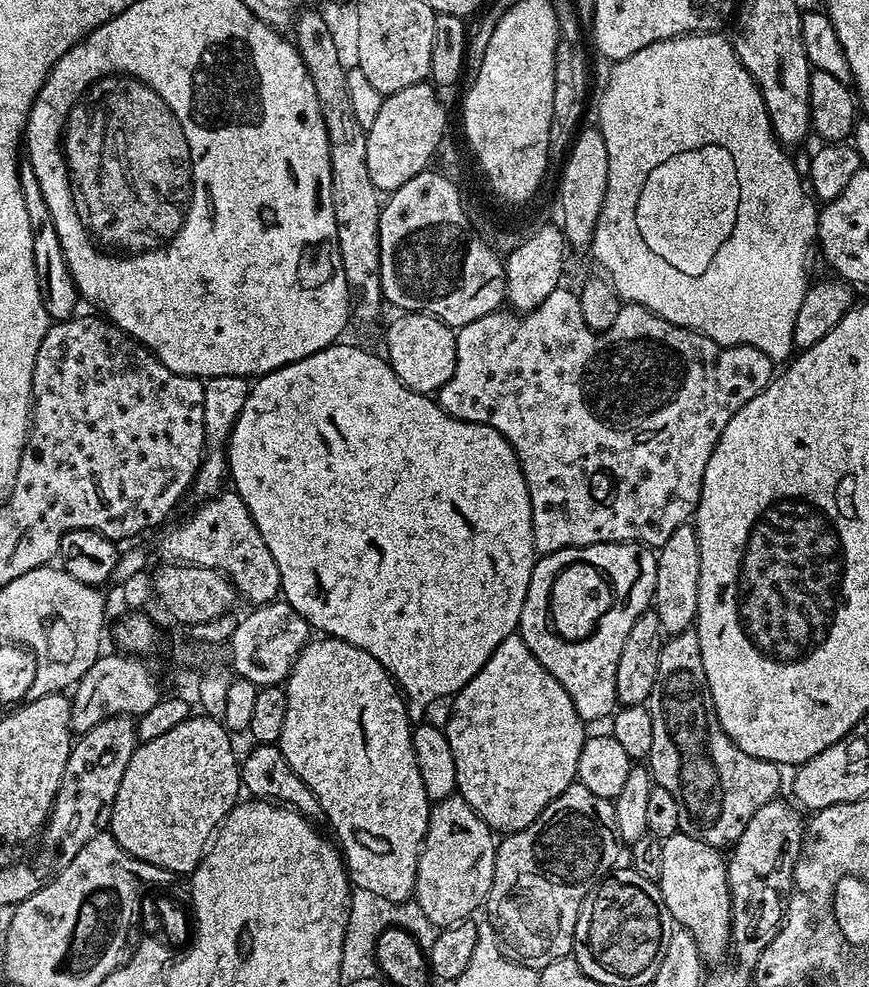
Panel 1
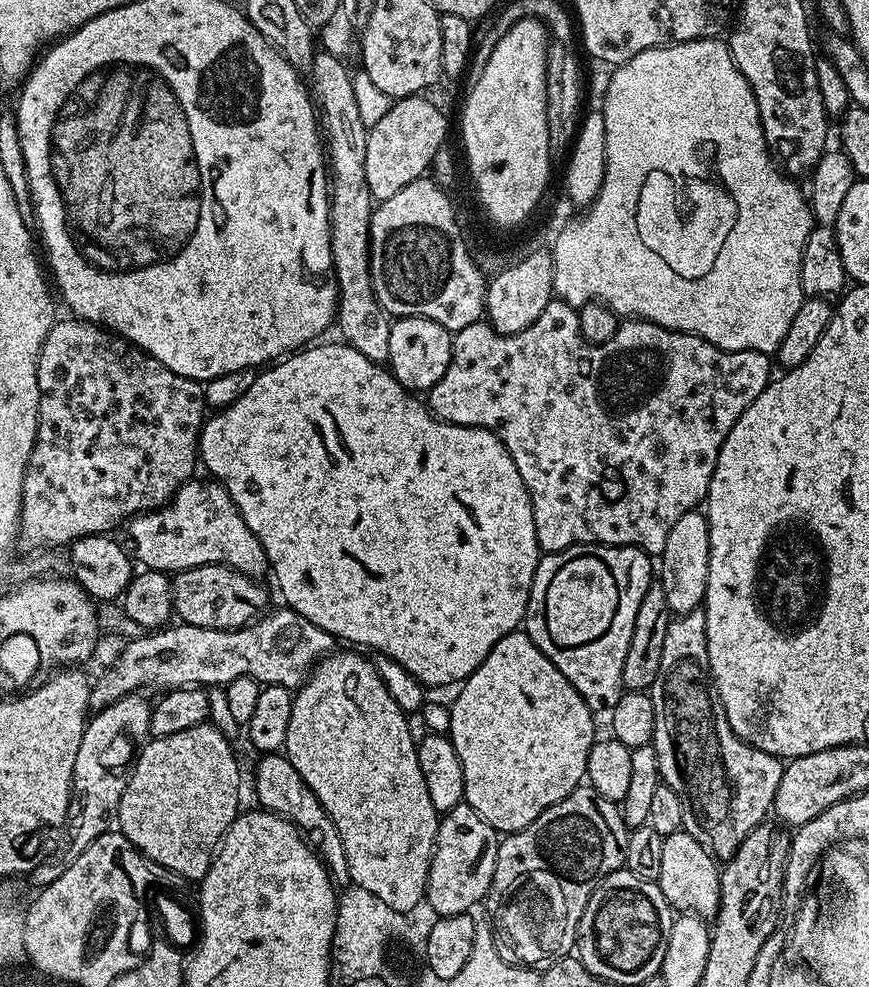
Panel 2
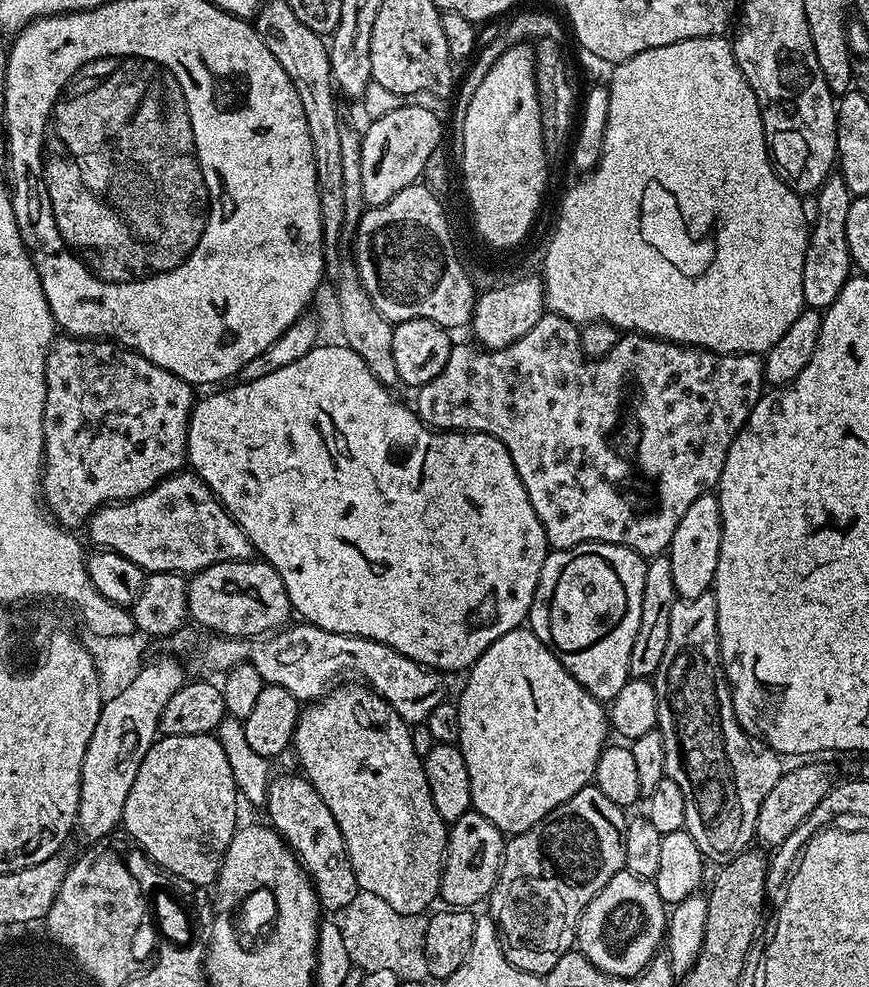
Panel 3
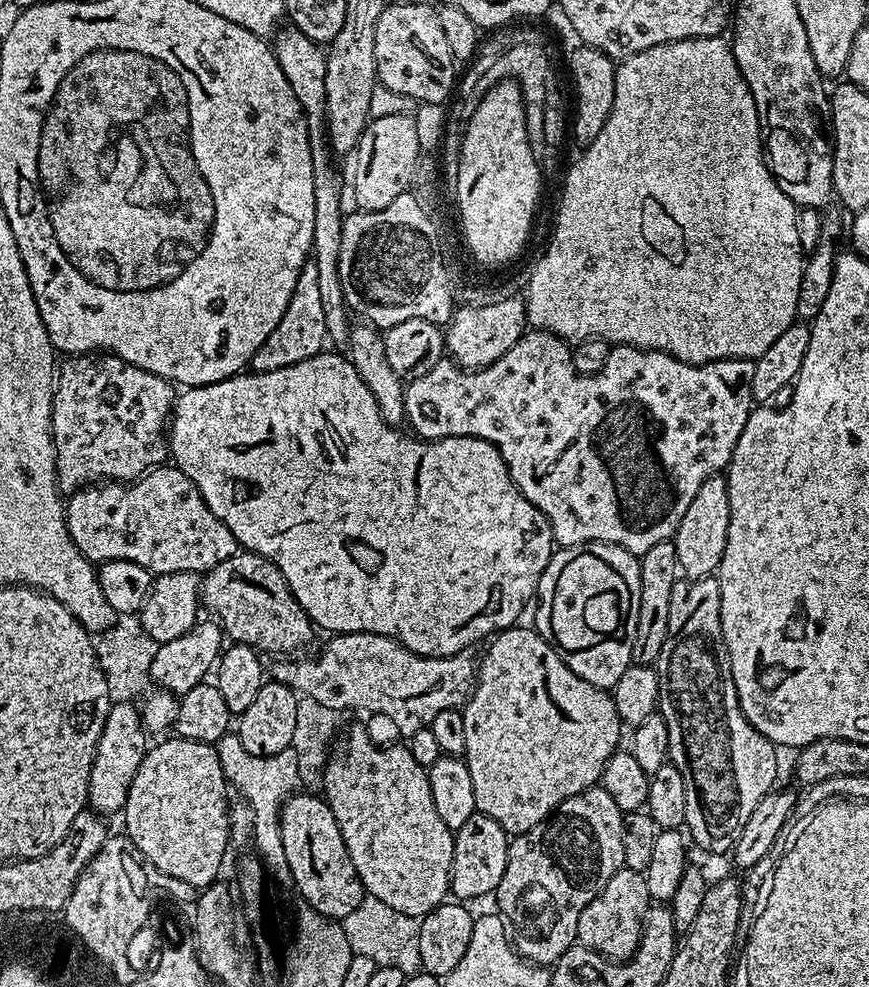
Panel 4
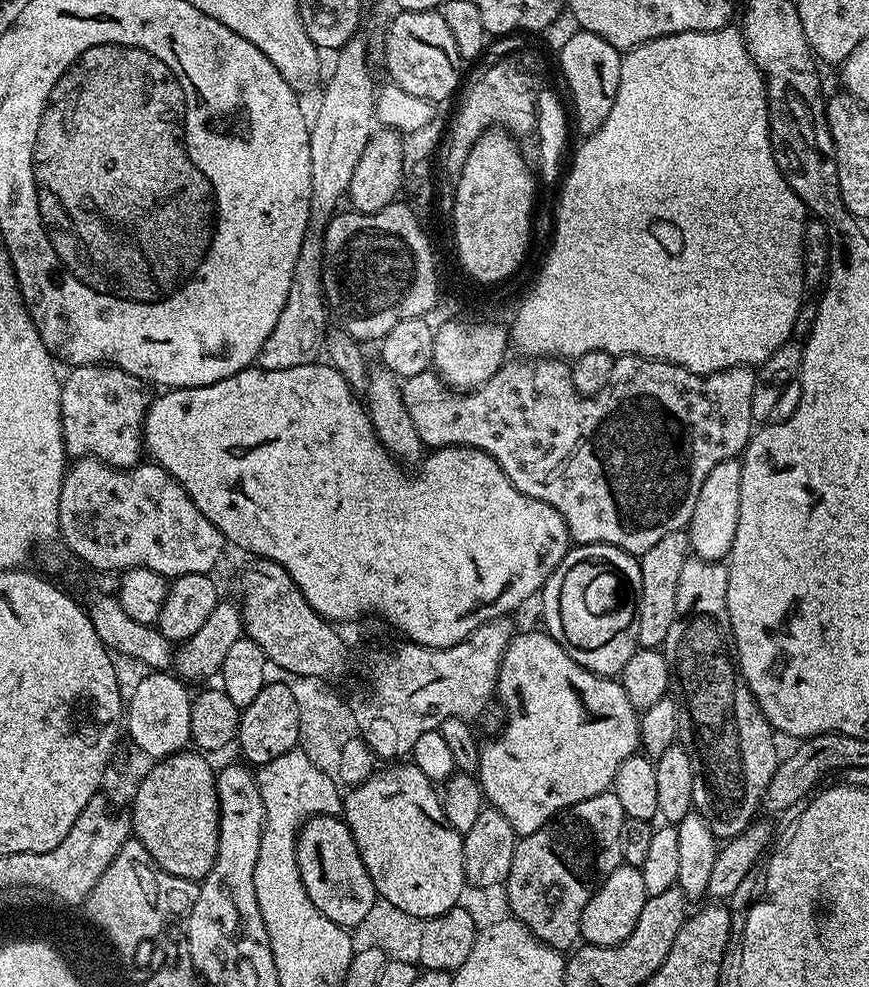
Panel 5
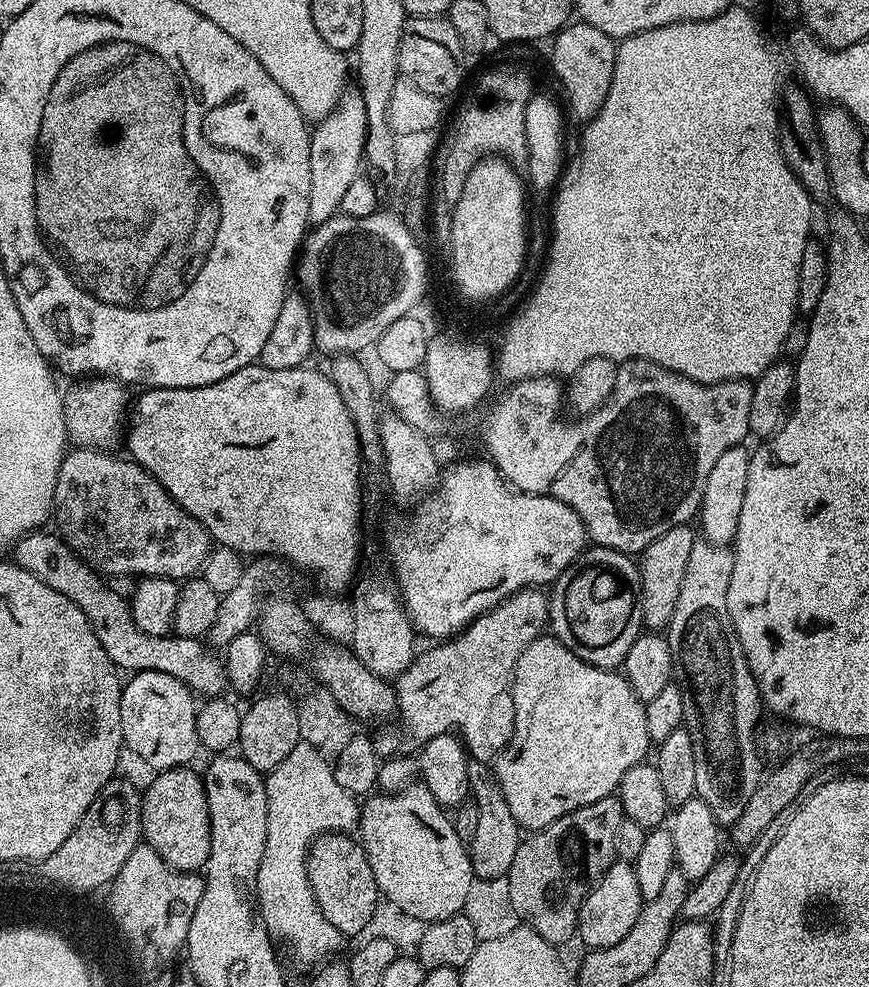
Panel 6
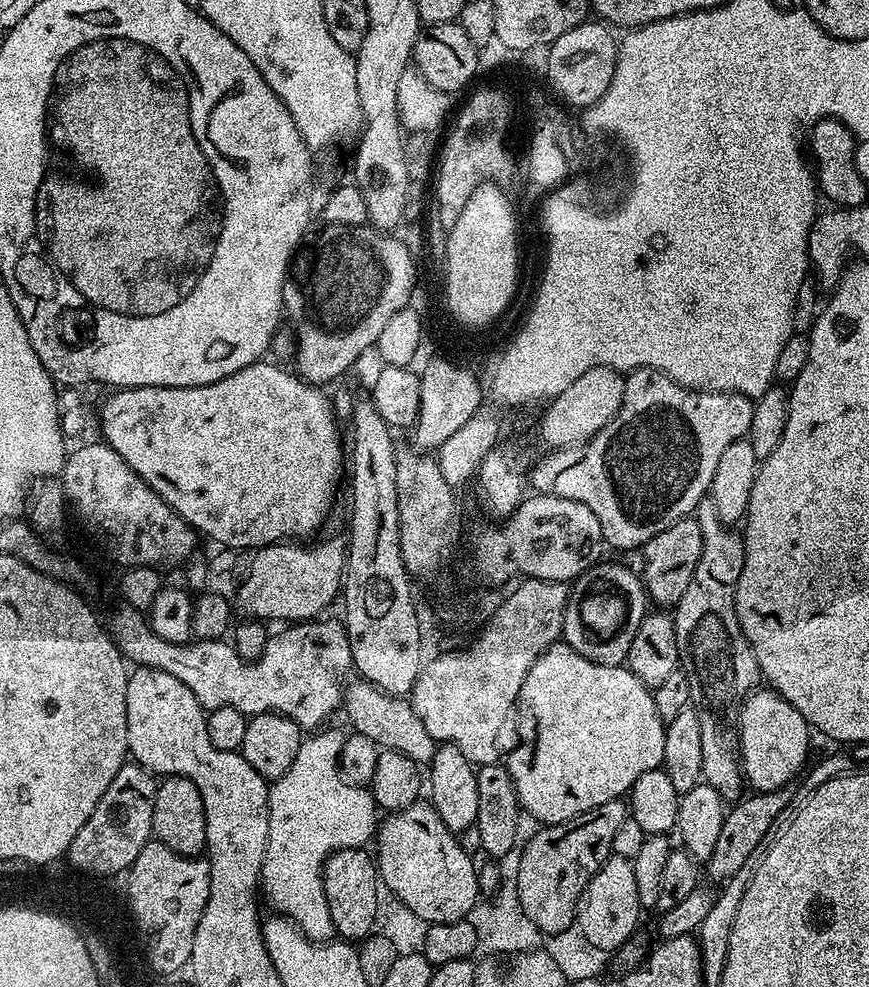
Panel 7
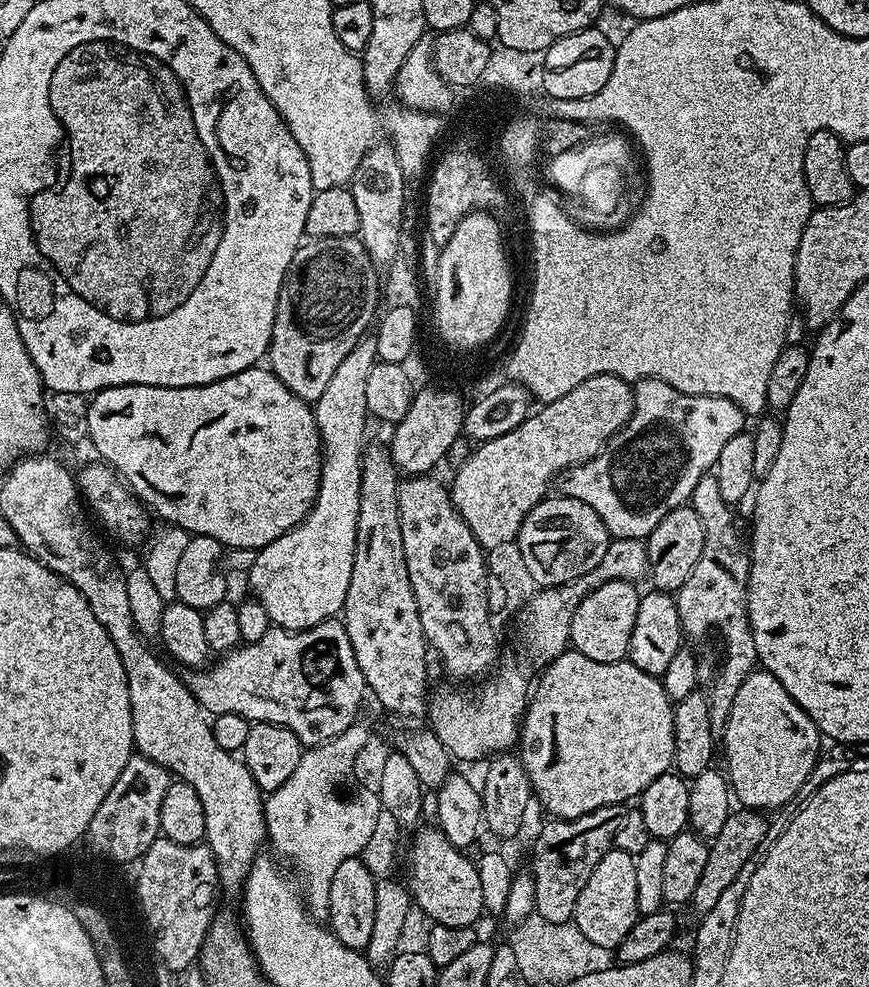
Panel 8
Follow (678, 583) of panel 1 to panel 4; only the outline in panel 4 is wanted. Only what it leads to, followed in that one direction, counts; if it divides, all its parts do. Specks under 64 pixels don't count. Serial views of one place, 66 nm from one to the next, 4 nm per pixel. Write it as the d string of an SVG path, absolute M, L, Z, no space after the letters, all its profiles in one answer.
M717 474L706 478L690 502L690 510L678 526L674 537L680 572L688 580L702 580L711 577L717 571L726 550L728 531L731 524L731 494L728 482L723 475Z

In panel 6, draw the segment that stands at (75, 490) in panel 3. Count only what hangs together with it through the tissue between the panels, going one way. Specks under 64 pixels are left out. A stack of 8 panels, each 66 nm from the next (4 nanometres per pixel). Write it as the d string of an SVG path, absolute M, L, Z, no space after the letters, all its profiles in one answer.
M89 375L87 378L80 378L75 381L72 389L63 393L64 398L64 421L66 430L73 445L82 448L98 448L101 450L115 449L115 444L121 443L122 437L126 432L126 417L130 412L129 389L124 381L115 380L112 376Z

